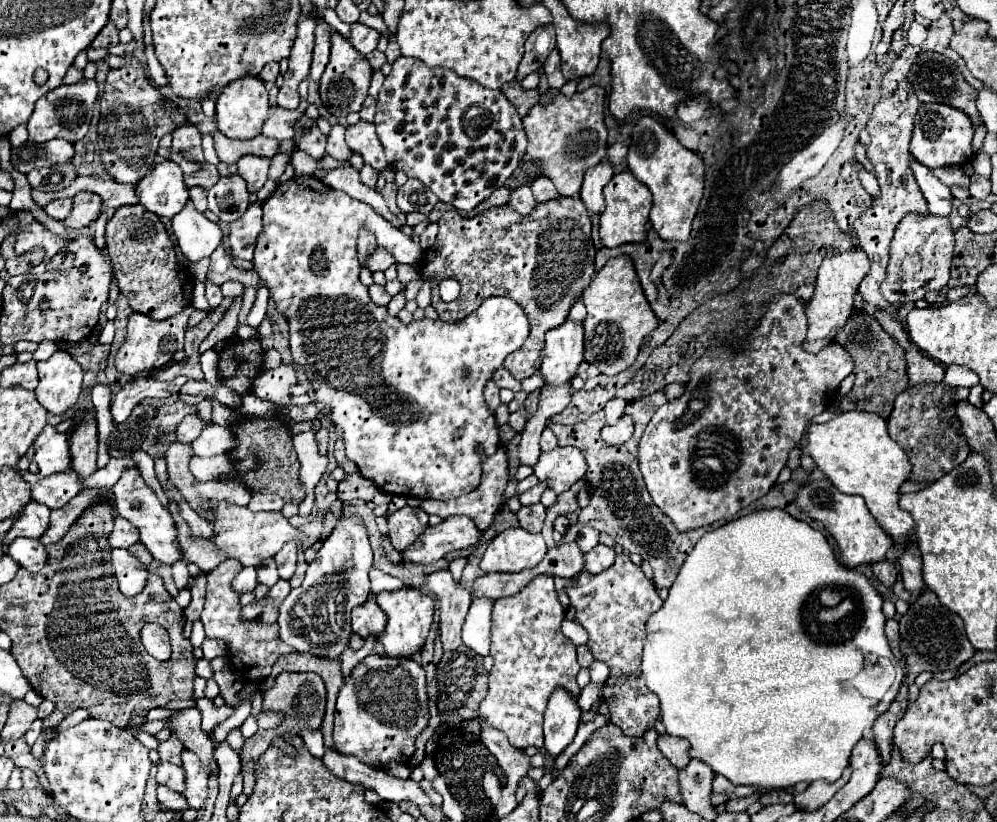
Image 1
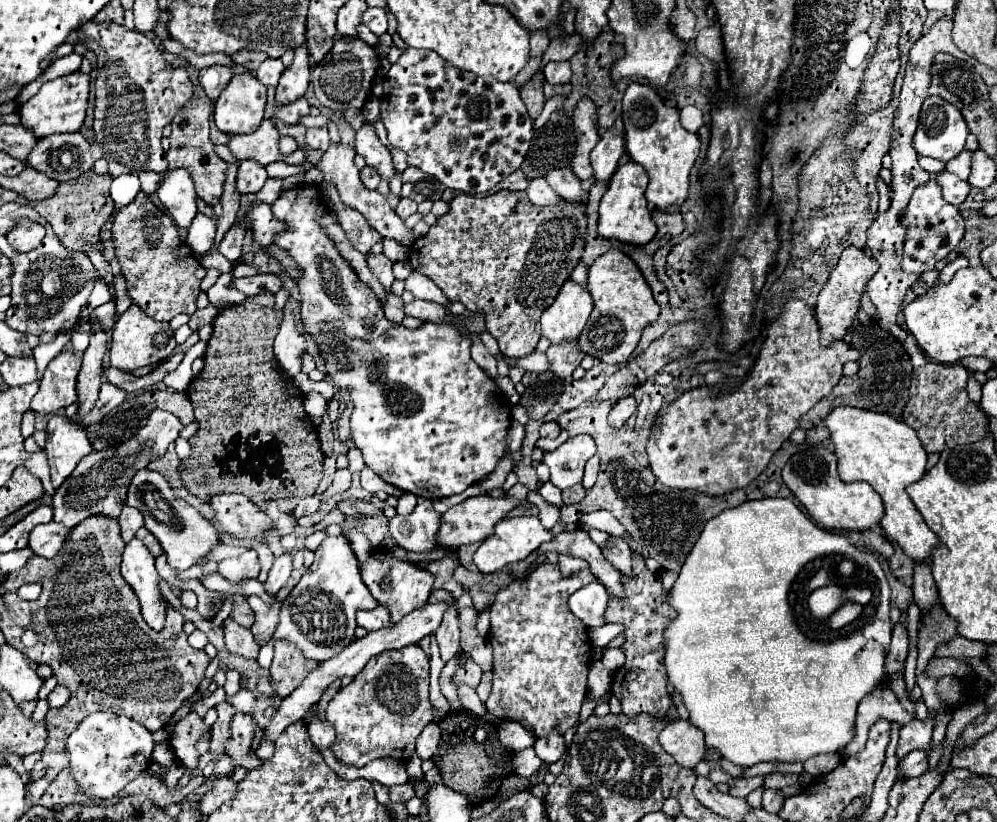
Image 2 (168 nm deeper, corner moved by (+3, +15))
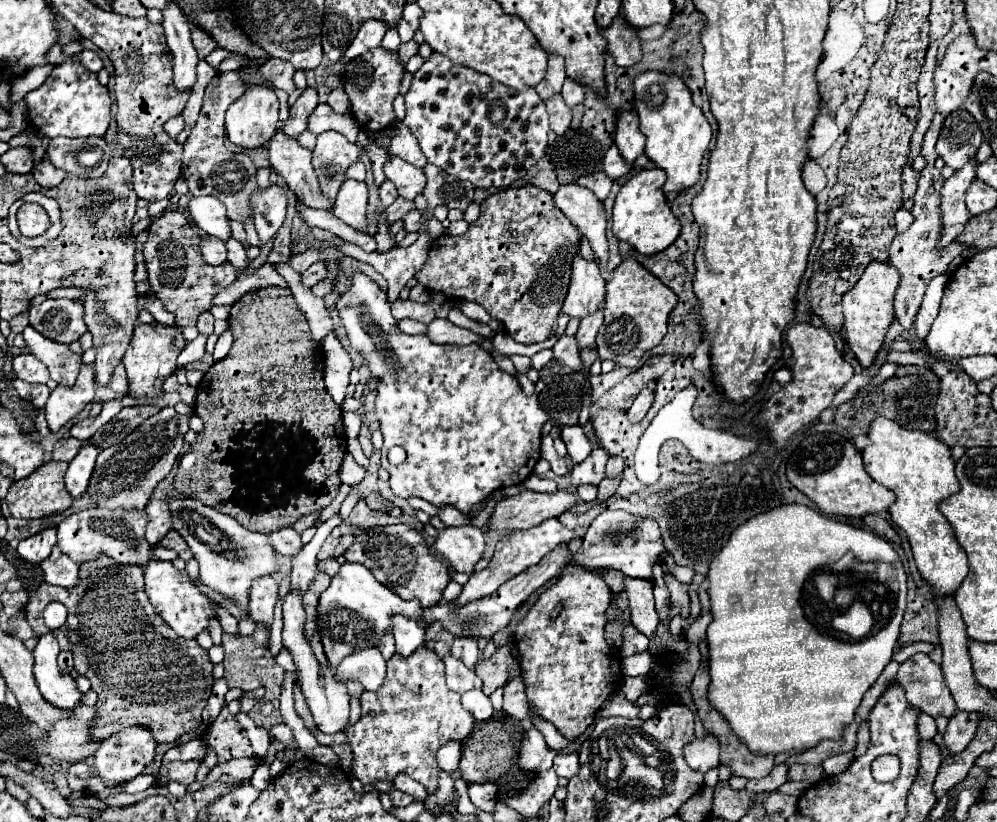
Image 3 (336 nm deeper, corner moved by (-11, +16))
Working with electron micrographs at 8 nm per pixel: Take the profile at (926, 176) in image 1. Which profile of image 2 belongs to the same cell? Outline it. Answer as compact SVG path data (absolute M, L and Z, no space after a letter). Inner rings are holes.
M936 173L936 181L942 185L942 191L944 191L944 199L948 203L952 203L954 207L958 207L960 203L966 201L968 193L970 193L970 185L968 181L962 181L960 177L952 175L952 173Z

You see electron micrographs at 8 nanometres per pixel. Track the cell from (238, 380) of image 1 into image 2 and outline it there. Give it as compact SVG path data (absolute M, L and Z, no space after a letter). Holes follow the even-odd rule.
M272 293L246 297L246 301L240 305L224 307L212 323L214 333L204 353L204 369L190 381L186 389L186 395L194 407L198 433L188 441L192 447L192 455L188 459L182 459L178 465L182 485L204 503L210 501L214 493L242 493L250 497L250 501L258 503L258 509L262 511L266 501L278 501L280 511L292 513L300 499L316 493L322 481L324 453L320 449L318 431L310 415L304 411L304 393L278 365L272 351L280 323L282 311L274 309Z

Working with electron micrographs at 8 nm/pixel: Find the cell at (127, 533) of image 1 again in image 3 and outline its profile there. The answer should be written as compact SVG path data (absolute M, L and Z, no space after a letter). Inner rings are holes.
M152 498L146 508L146 518L148 518L148 524L146 524L146 534L144 538L150 542L150 544L156 544L160 542L166 532L172 528L172 520L170 520L170 508L164 500L156 500Z

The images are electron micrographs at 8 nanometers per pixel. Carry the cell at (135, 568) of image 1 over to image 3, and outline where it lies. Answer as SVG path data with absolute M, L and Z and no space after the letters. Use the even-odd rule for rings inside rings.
M150 546L150 560L144 566L144 582L146 582L146 594L152 602L152 606L156 608L156 612L162 616L162 620L182 638L196 638L202 630L208 628L208 618L214 616L214 612L210 610L210 604L206 600L206 596L202 596L196 588L196 584L188 578L186 570L178 572L172 562L166 560L158 560L154 556L154 548Z

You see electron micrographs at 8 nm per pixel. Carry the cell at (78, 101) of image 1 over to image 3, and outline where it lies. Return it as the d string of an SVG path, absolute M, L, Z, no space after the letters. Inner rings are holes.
M64 62L54 66L50 78L36 90L26 94L28 104L28 122L42 130L48 138L66 136L104 136L110 124L110 94L108 88L102 86L94 72L86 70L78 62Z

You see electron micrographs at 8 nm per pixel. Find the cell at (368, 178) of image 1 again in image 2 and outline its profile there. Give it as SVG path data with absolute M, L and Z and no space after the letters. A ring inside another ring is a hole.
M364 167L364 169L362 169L360 179L362 179L362 183L364 183L368 189L376 189L376 187L378 187L378 183L380 183L378 173L376 173L374 169L370 169L370 167Z

